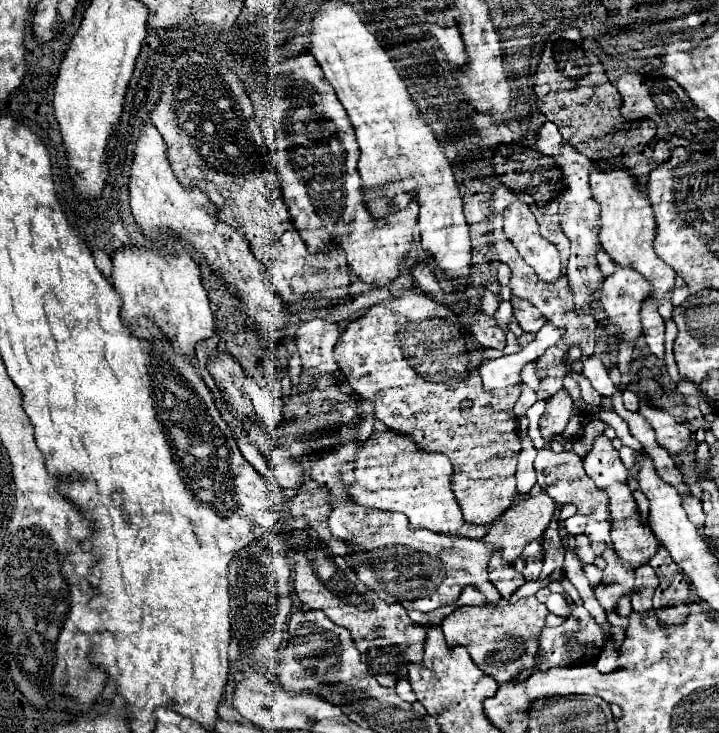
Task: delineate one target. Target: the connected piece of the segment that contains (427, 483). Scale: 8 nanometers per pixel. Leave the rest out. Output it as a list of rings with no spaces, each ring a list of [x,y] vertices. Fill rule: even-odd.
[[[376,430],[368,440],[358,442],[354,472],[354,484],[344,490],[350,500],[356,500],[356,504],[404,512],[410,518],[412,528],[428,528],[440,534],[482,538],[488,532],[488,526],[472,526],[462,518],[460,506],[452,492],[454,470],[448,456],[422,450],[408,434],[396,430]]]

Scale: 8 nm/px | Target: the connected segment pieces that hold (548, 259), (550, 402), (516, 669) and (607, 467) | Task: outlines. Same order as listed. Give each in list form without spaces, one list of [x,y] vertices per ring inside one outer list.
[[[516,200],[504,210],[504,234],[516,246],[522,260],[534,268],[542,282],[558,282],[560,254],[556,246],[540,234],[536,218],[526,202]]]
[[[560,390],[552,398],[548,398],[544,416],[540,418],[540,434],[544,436],[544,440],[552,440],[556,434],[562,434],[572,414],[572,398],[566,390]]]
[[[528,596],[518,600],[516,604],[494,604],[486,606],[460,606],[450,616],[444,618],[442,630],[448,644],[462,644],[468,648],[474,664],[488,676],[492,676],[498,684],[510,682],[516,674],[524,670],[536,670],[542,656],[536,646],[540,624],[548,608],[536,600],[536,596]]]
[[[604,434],[596,436],[592,442],[592,450],[582,458],[586,474],[598,484],[598,488],[604,488],[610,498],[610,524],[612,524],[612,544],[620,558],[632,564],[632,568],[638,568],[650,560],[650,556],[658,548],[658,538],[652,534],[652,528],[648,524],[642,524],[638,504],[632,496],[632,490],[628,486],[628,468],[622,464],[618,450],[612,446],[610,438]]]

